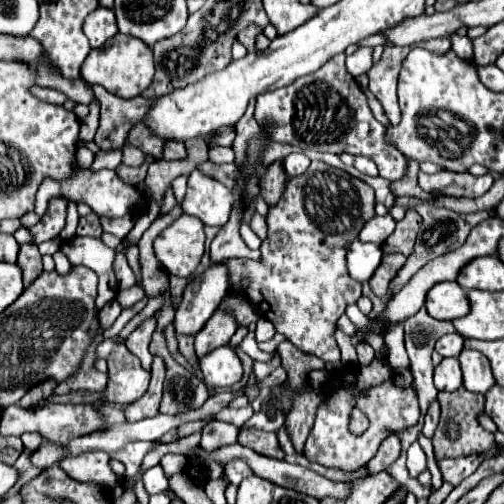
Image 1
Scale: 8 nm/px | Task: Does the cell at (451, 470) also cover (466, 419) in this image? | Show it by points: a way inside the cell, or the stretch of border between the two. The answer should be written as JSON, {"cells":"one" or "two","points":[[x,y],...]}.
{"cells":"two","points":[[437,460],[441,458],[456,458],[473,454],[480,454],[489,451],[491,448],[494,448],[494,445],[497,445]]}

